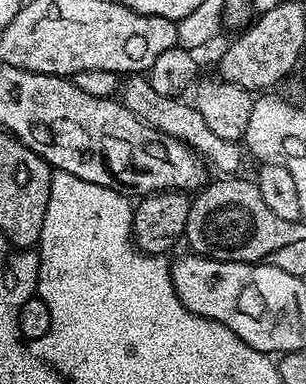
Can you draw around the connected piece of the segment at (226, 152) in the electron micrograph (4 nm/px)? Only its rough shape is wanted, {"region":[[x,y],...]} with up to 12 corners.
{"region":[[146,74],[121,83],[121,102],[149,126],[189,145],[208,168],[235,173],[245,147],[217,137],[179,97]]}

